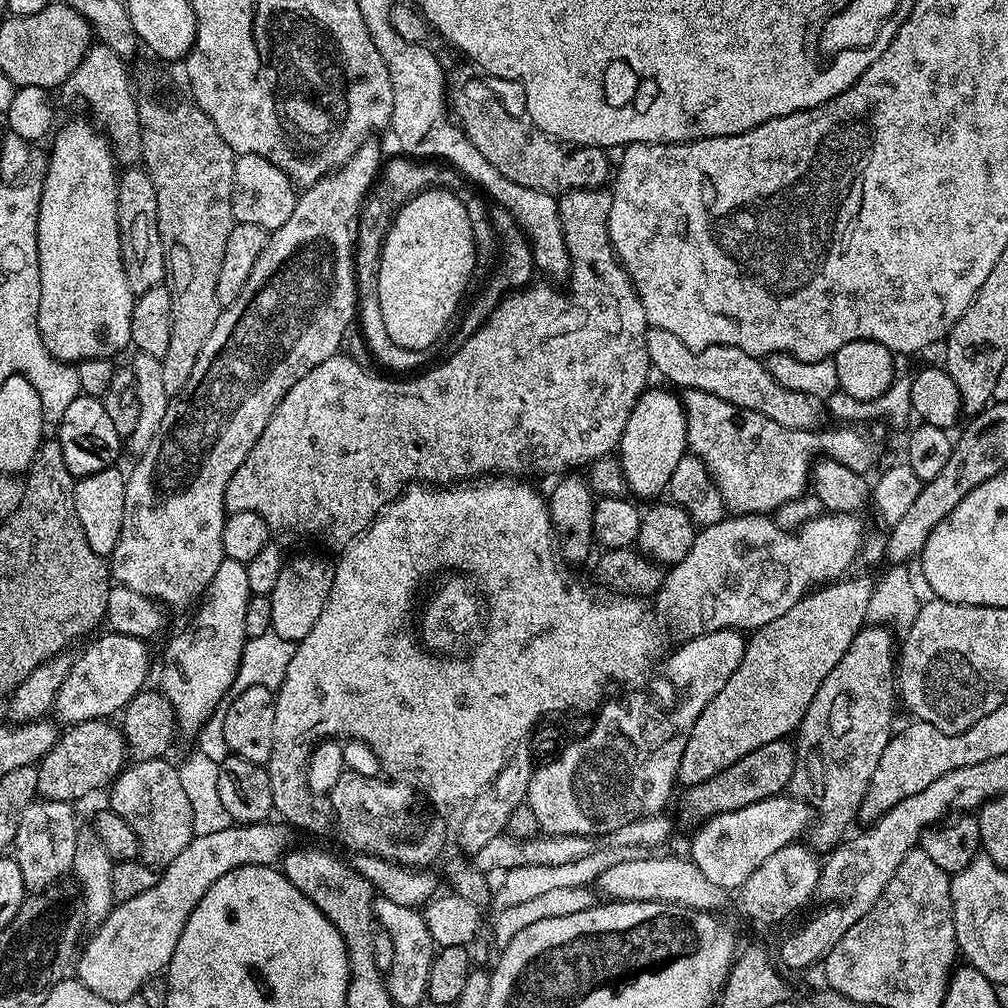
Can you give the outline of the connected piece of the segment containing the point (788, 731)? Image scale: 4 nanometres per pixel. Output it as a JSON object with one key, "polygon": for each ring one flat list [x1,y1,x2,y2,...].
{"polygon":[[851,576,809,591,807,596,794,602,794,606,790,606,782,618,766,622,766,626,755,629,747,637,738,670,730,674,730,682,726,682,726,686,714,694,702,714,698,714,686,738,686,748,682,750,682,760,676,771,676,779,681,785,708,780,714,774,726,770,726,766,738,762,738,758,758,750,758,746,791,737,799,729,814,694,818,694,818,686,822,686,822,678,826,678,826,674,830,674,830,670,842,662,842,654,850,650,850,642,854,642,868,620,873,577]]}

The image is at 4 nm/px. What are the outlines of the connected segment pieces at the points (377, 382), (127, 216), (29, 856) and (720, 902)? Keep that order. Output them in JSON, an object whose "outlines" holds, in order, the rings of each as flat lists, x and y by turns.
{"outlines":[[[604,186,574,188,559,197,558,205,562,234,568,247,570,285,572,284,572,293,569,296,563,296,556,289,559,287,548,282,533,283,531,286,513,291,497,304,488,319,472,336,463,341,464,345,445,364,440,364,437,368,429,367,424,370,429,372,421,371,416,374,421,376,416,376,413,380,387,380,384,376,375,376,374,373,367,372,358,361,344,356,345,354,326,358,322,366,314,366,314,370,310,370,306,378,294,382,286,398,282,398,282,402,274,410,258,442,254,442,250,454,246,454,242,466,234,470,226,486,225,513,256,512,266,522,269,537,281,546,296,544,303,536,309,536,324,548,340,550,351,544,355,537,362,535,371,526,372,521,409,486,452,486,457,482,471,482,477,478,484,478,489,474,511,474,516,478,532,478,528,477,532,475,555,477,557,474,579,469,576,468,579,464,587,466,593,460,613,455,620,447,622,430,626,430,626,418,630,418,630,410,634,410,638,398,650,384,650,365,644,341,650,325,636,288,632,285,627,270,620,265,610,242,608,219,612,205,611,191]],[[128,166,118,176,118,230,122,246,122,262,126,270,126,282,130,282,133,294,154,290,154,286,165,283,166,258,162,246,162,234,158,234,158,194,150,174,142,166]],[[37,798,22,810,22,822,18,822,14,841,14,858,18,862,18,870,22,870,22,882,29,893,39,894,71,873,78,827,76,812,72,808,75,807,66,800]],[[640,854,635,858,629,858,612,865,605,873,601,874,594,883,597,893,601,892,601,897,609,901,617,900,661,900,663,904,680,904,684,908,693,908,699,912,711,912,720,914,720,911,728,904,729,889,722,886,714,886,714,882,709,882,706,876,694,866,690,858,684,860,680,856,656,856,660,854]]]}

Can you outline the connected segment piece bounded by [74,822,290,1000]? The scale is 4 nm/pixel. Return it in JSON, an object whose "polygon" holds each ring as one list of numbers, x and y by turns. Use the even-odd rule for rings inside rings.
{"polygon":[[283,822,272,823,233,823,231,828,214,834,193,836,186,850,157,875,150,890,138,894,138,898,130,898,130,902,116,904,112,913,95,925,93,932,96,933,83,941,74,964,80,983,107,1000,133,999,147,980,167,969,194,906,202,902,202,894,222,874,230,874,230,870,242,866,276,866,283,861,290,847,290,828]]}

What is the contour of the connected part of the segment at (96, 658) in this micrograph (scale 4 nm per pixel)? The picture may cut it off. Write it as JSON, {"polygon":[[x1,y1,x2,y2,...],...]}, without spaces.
{"polygon":[[109,631,107,635,97,635,91,641,93,644,80,657,75,657,70,674,66,674,54,705,55,719,61,725,64,723,64,726,71,726,81,724,83,720,115,717,115,712,124,710,147,685,144,683,148,680,149,645,136,636,113,631]]}

